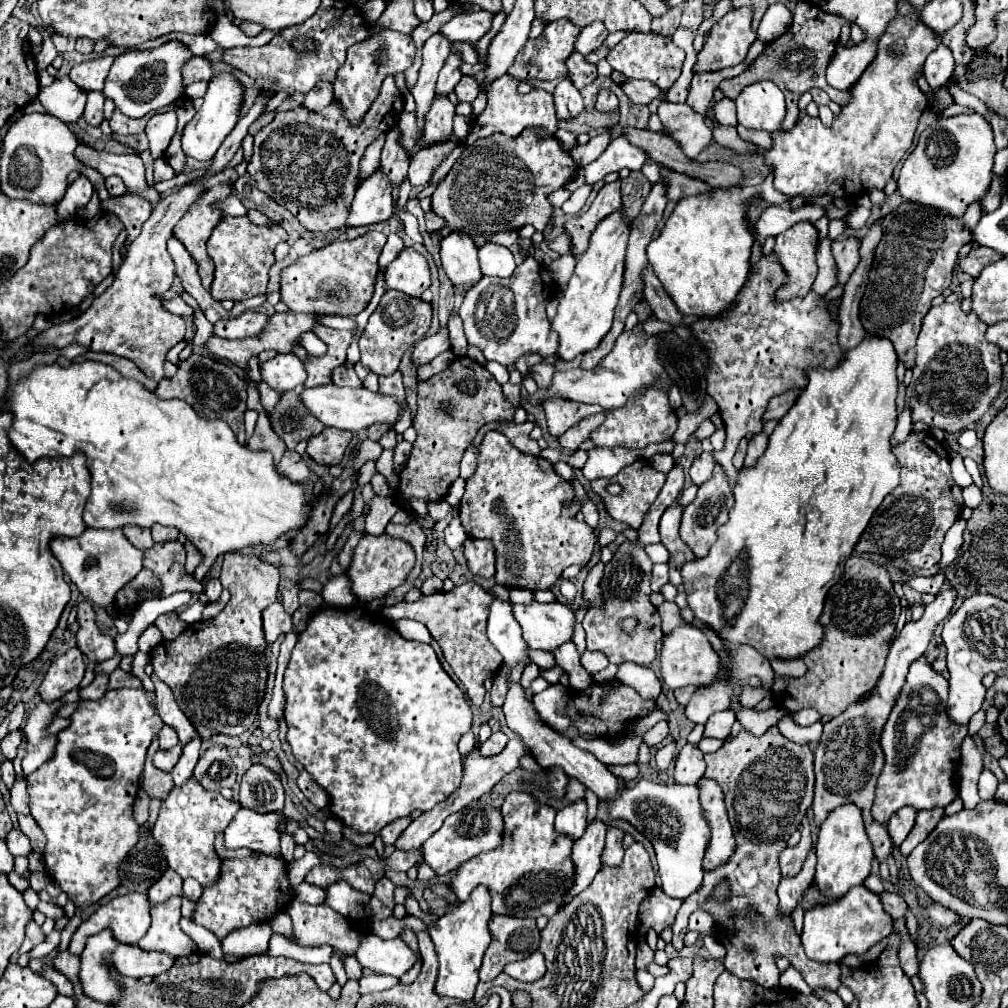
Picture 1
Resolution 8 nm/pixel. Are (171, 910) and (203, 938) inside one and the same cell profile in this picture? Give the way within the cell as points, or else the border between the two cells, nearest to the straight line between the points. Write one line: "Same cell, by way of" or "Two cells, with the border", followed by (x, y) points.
Two cells, with the border (182, 917), (180, 922), (181, 929), (195, 940), (195, 943), (199, 946), (199, 952)

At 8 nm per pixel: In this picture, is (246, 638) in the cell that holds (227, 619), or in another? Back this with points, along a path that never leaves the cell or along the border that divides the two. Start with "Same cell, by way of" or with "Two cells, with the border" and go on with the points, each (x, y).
Same cell, by way of (238, 628)

